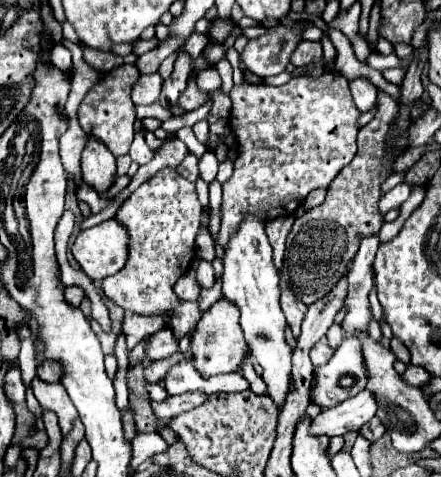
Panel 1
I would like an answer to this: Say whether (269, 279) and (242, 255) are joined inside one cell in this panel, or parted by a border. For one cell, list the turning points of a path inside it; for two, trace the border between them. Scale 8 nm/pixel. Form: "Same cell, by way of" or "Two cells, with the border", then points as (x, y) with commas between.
Same cell, by way of (255, 269)

